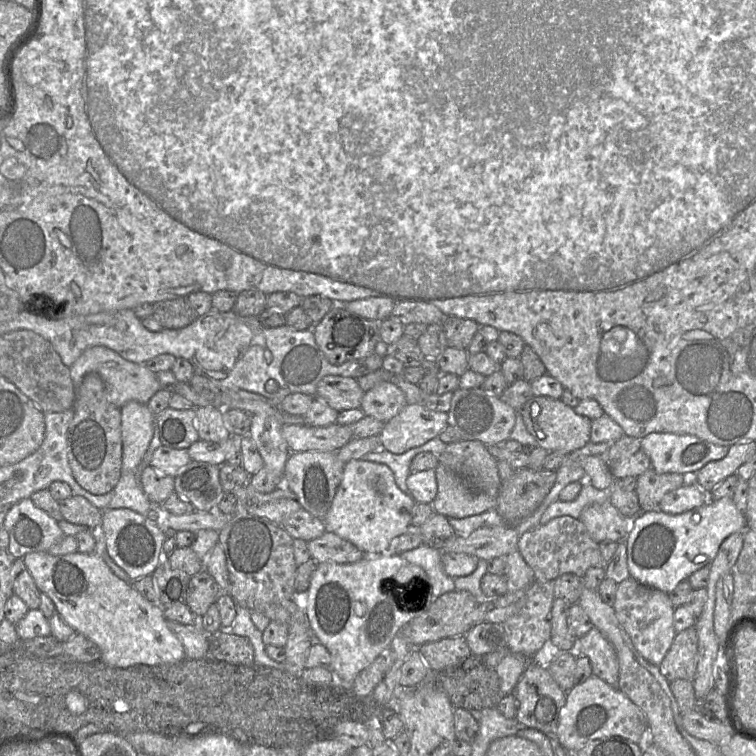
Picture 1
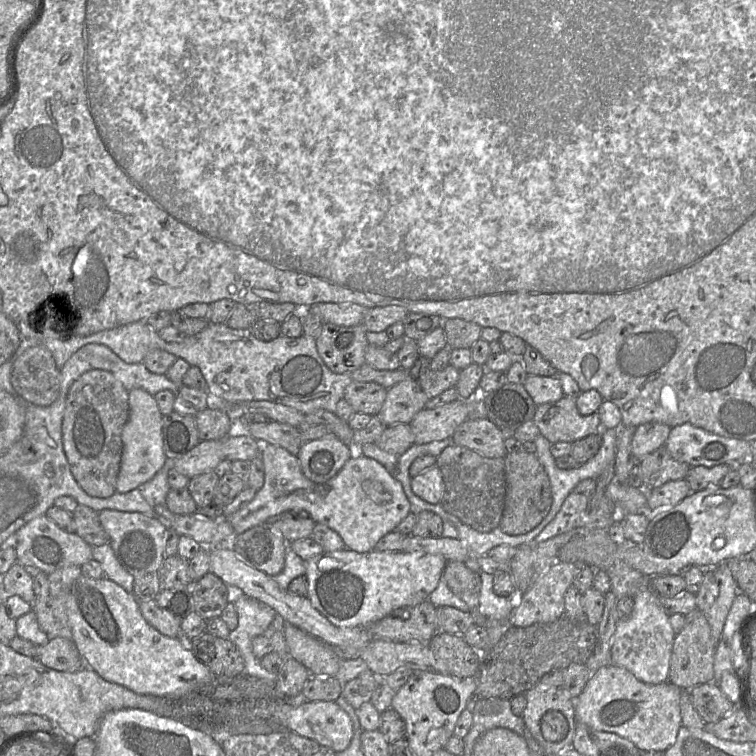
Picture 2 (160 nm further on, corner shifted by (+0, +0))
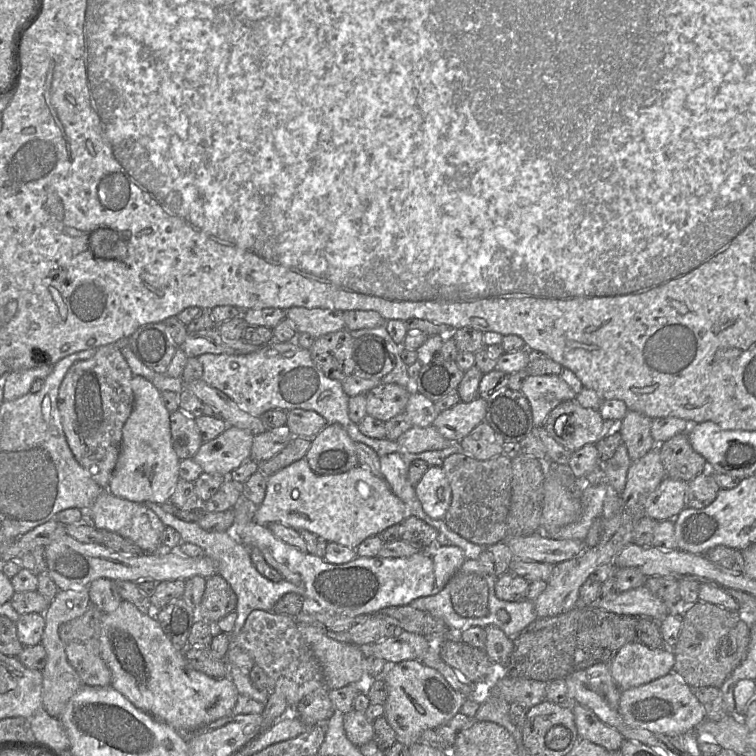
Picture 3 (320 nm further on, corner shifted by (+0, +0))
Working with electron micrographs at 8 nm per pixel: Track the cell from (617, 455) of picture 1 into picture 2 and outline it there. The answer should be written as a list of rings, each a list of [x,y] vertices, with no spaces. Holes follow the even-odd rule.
[[[649,422],[638,426],[632,438],[631,450],[636,459],[663,447],[670,434],[671,427],[662,424]]]

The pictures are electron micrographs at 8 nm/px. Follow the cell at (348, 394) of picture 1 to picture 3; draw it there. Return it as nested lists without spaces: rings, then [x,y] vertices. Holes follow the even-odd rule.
[[[379,384],[366,394],[366,412],[368,415],[386,422],[404,412],[411,392],[410,388],[398,384]]]

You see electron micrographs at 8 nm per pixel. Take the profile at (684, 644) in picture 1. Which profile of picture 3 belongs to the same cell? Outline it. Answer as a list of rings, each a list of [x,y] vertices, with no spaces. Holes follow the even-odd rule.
[[[698,601],[682,611],[682,629],[673,648],[675,664],[672,672],[692,688],[718,687],[745,660],[751,641],[751,628],[738,612]]]

